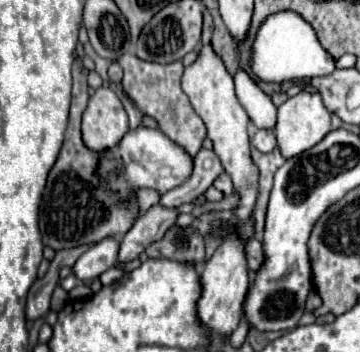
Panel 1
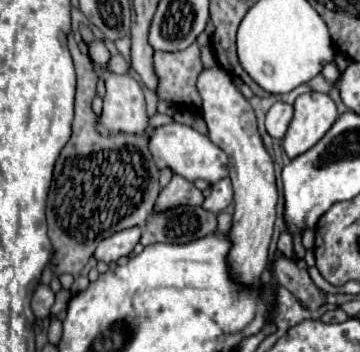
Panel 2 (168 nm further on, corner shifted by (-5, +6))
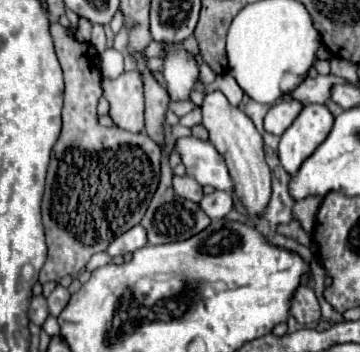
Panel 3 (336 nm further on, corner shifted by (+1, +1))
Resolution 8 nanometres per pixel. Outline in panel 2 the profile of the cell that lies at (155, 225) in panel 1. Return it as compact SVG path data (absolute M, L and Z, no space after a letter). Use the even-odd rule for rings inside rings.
M172 176L170 184L160 192L154 204L154 212L170 210L176 206L200 206L204 200L202 192L182 176Z

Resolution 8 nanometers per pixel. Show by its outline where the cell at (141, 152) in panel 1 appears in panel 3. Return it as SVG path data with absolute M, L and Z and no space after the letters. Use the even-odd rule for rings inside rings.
M184 137L178 139L176 151L182 155L182 163L186 165L188 175L192 175L200 185L212 185L214 189L222 191L234 189L226 161L210 141Z

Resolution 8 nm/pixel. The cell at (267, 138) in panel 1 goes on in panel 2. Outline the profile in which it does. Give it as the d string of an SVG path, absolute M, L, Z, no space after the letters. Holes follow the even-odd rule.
M276 102L266 114L266 132L272 138L280 140L280 138L284 138L288 126L290 126L290 120L292 120L292 106L284 104L284 102Z

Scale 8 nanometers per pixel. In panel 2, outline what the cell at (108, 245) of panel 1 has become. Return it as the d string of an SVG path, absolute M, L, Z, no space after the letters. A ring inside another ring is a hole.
M138 226L122 230L122 232L116 232L110 238L104 238L98 244L98 248L94 252L94 258L98 262L106 262L106 264L118 262L118 258L128 256L132 252L132 248L136 246L138 240L140 240L140 228Z

